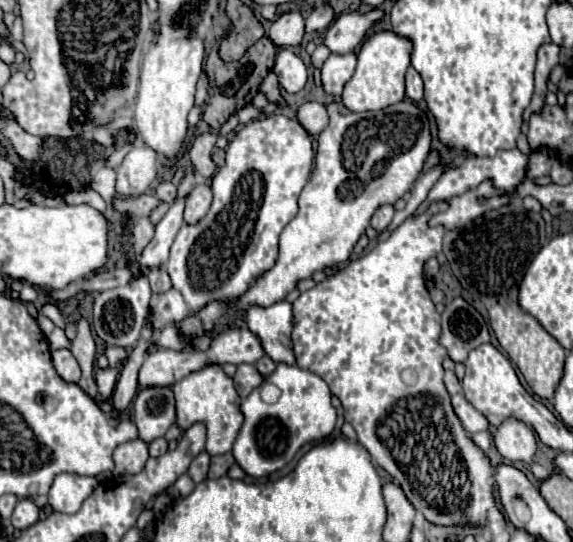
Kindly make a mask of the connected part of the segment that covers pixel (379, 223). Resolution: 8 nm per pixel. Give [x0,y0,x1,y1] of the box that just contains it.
[371,205,395,231]

